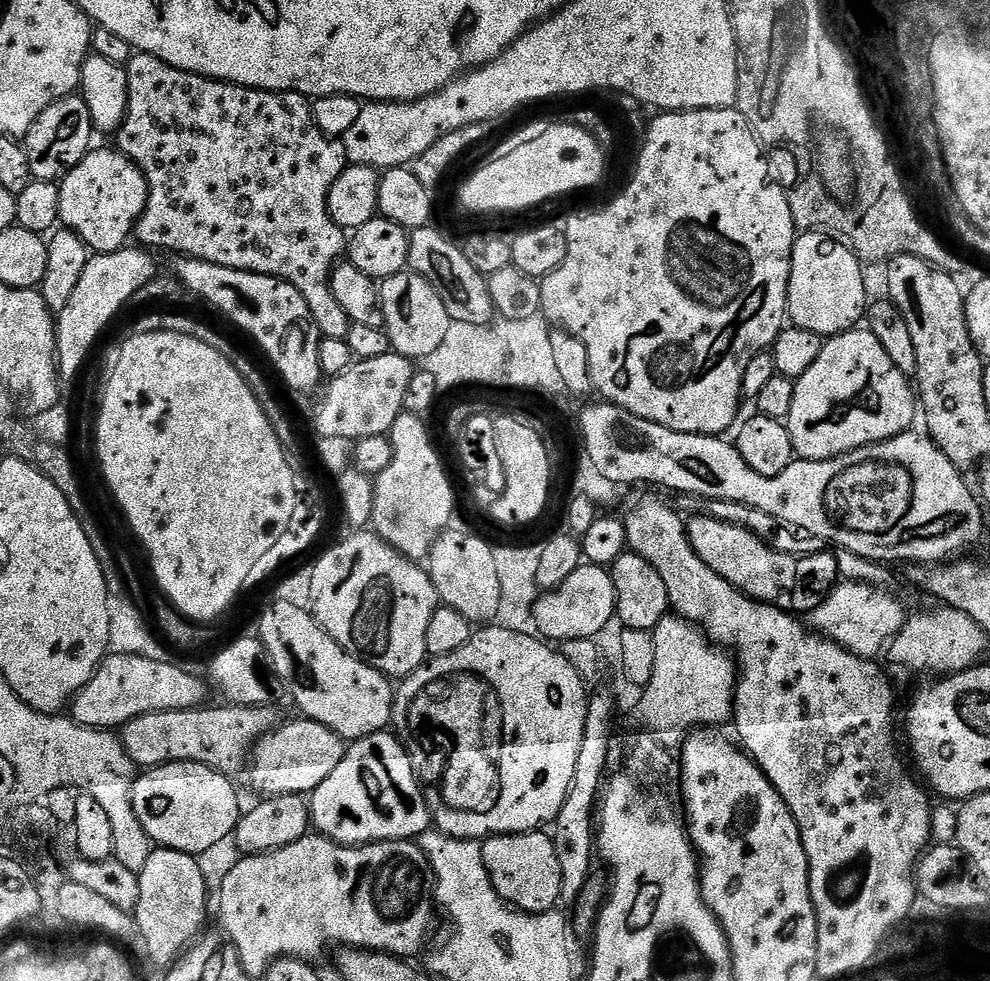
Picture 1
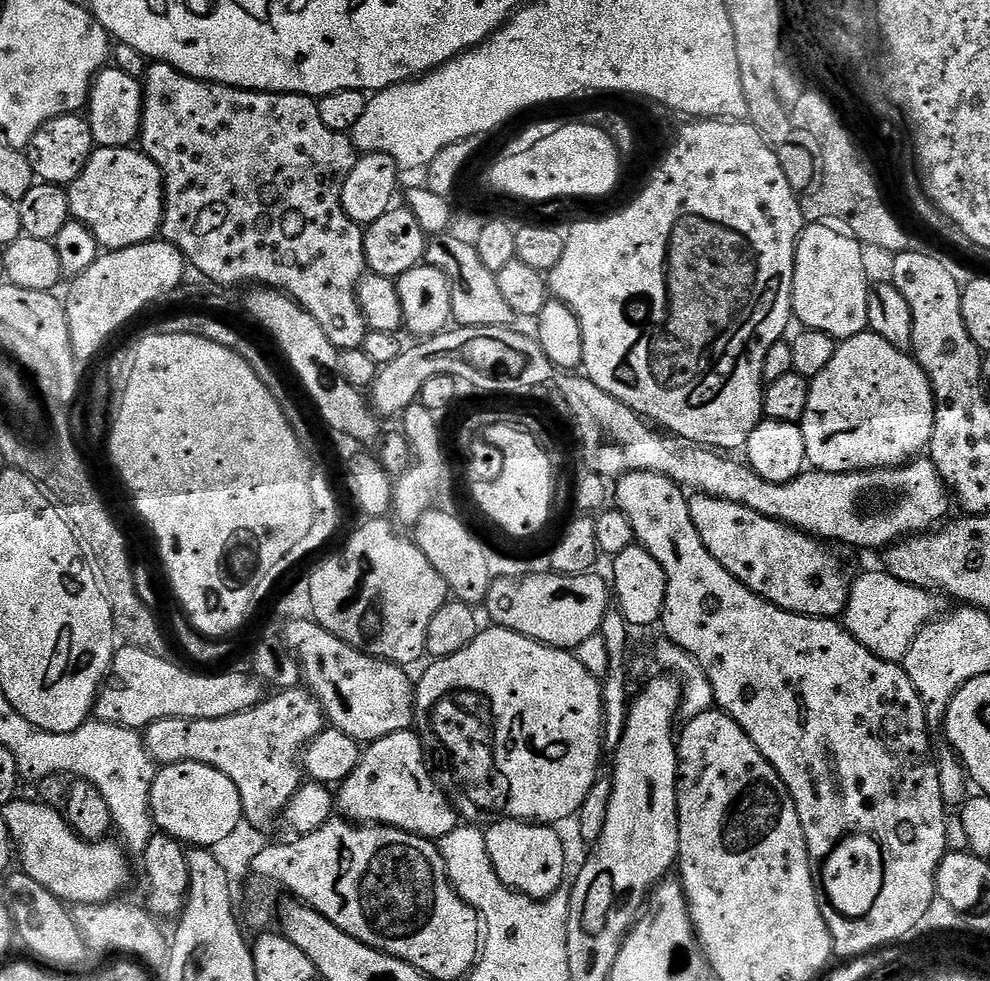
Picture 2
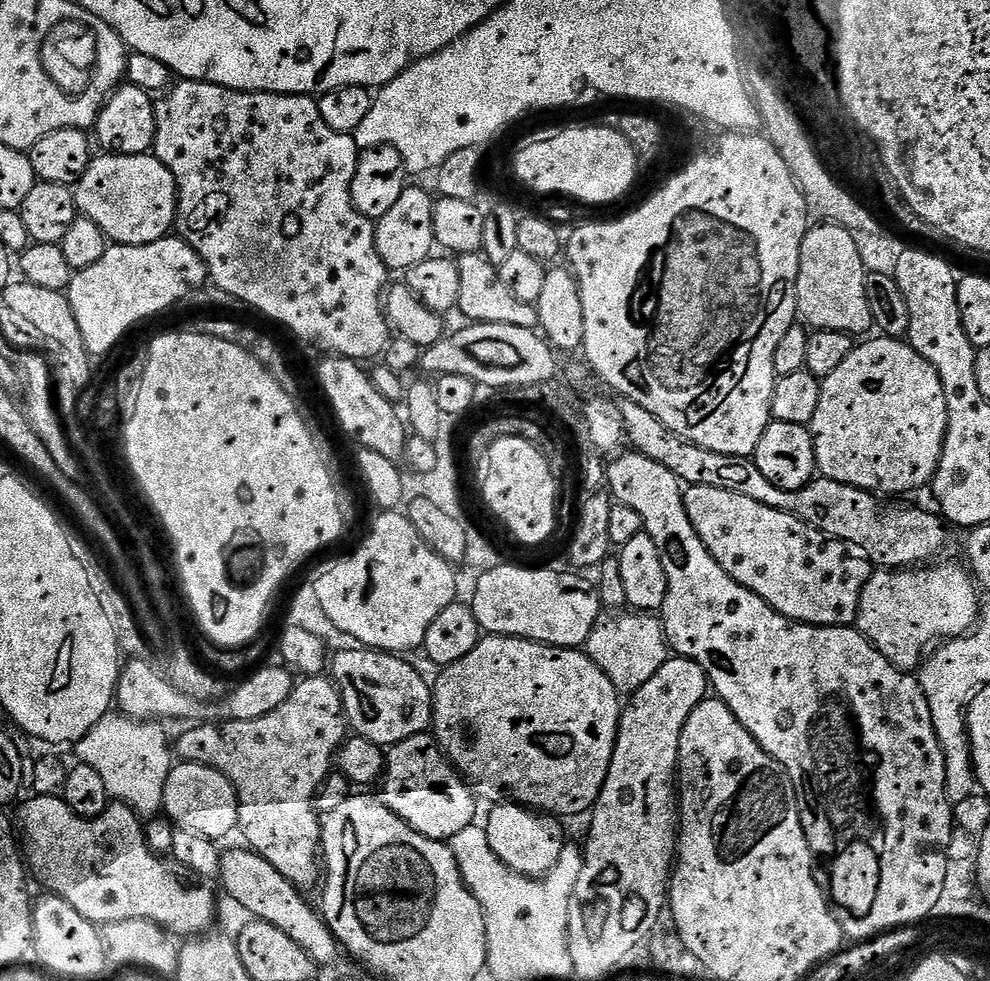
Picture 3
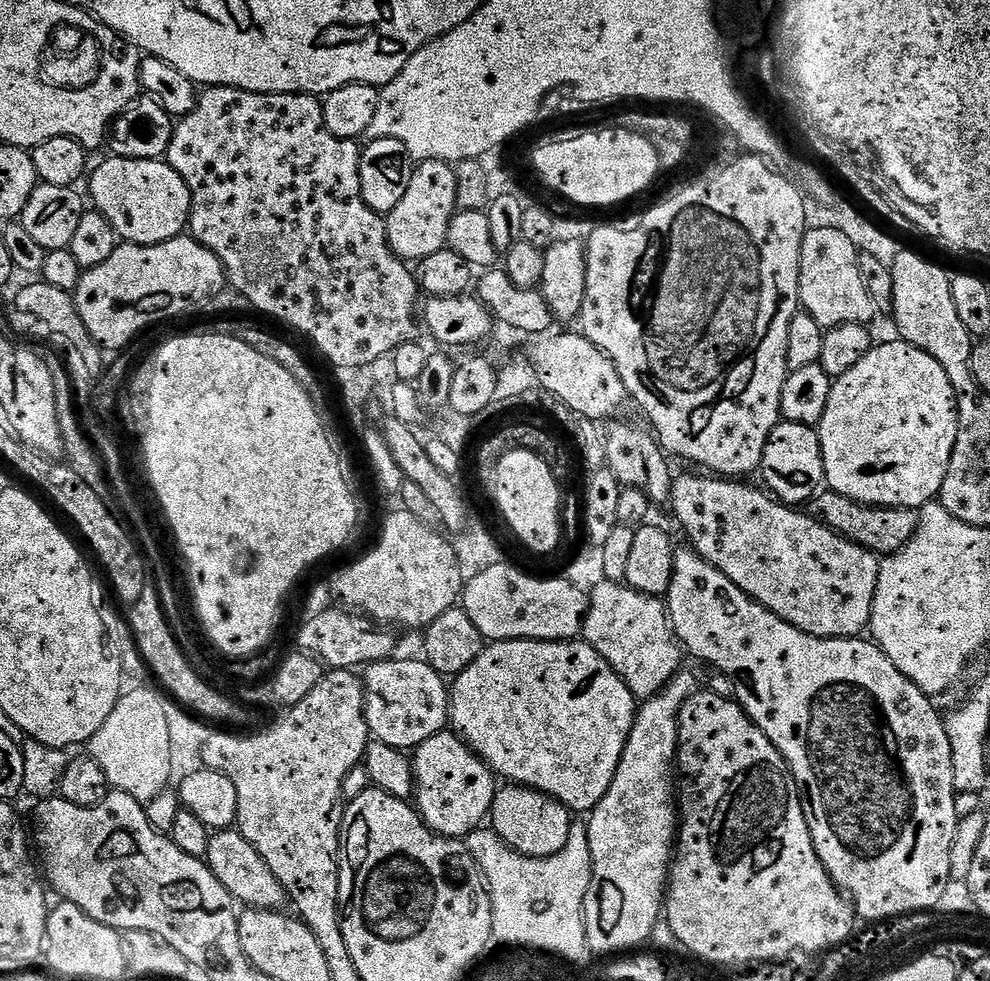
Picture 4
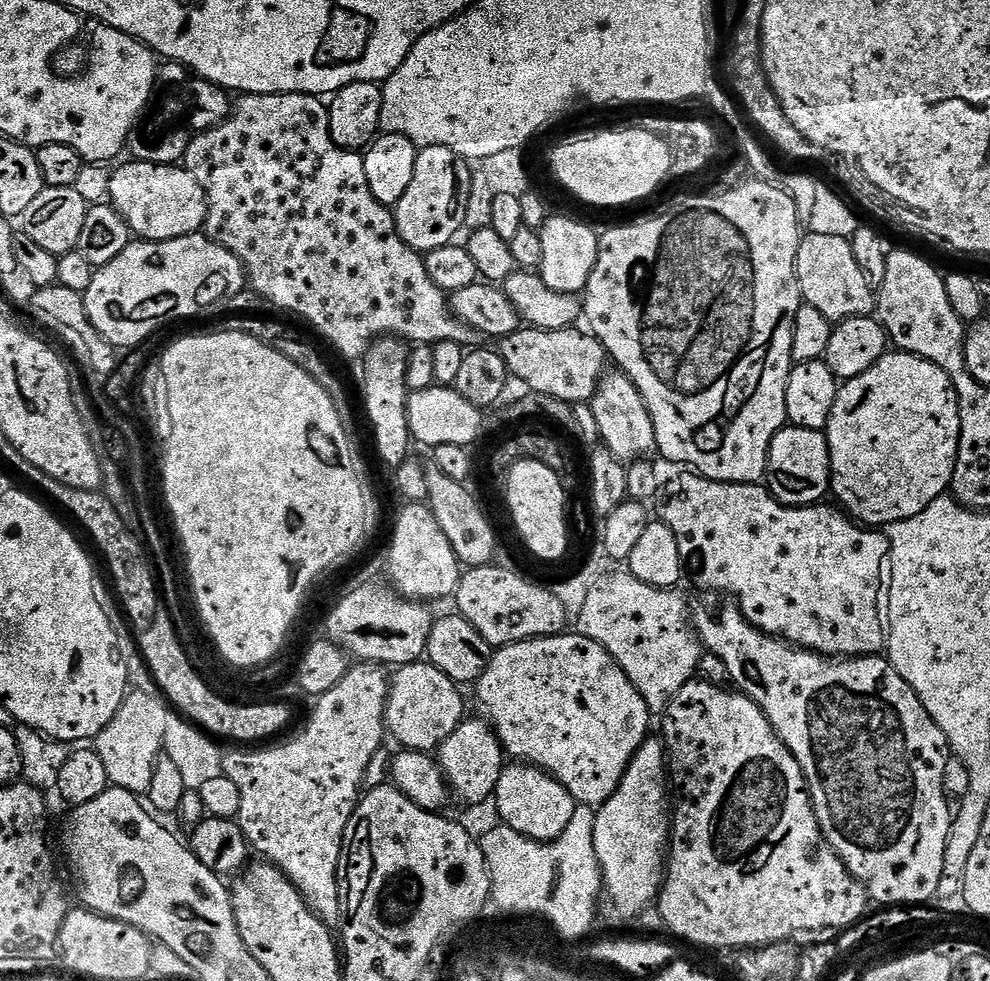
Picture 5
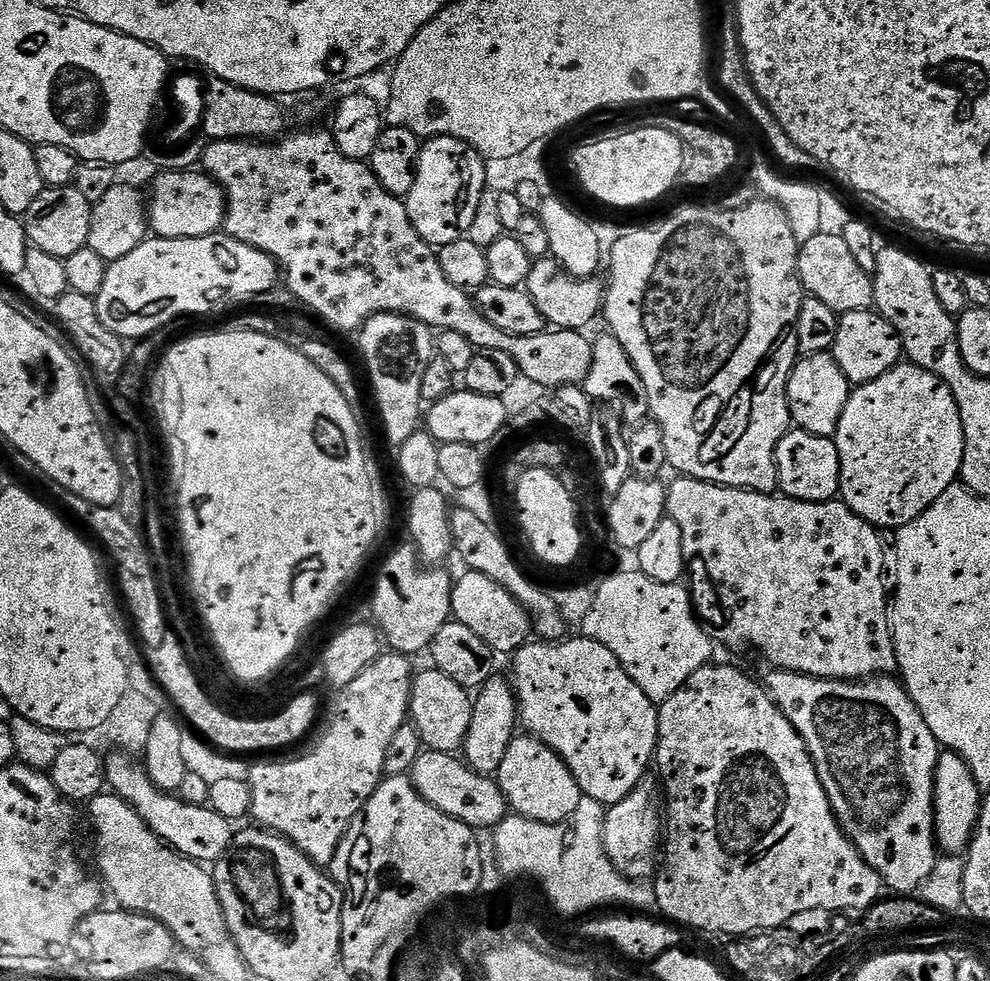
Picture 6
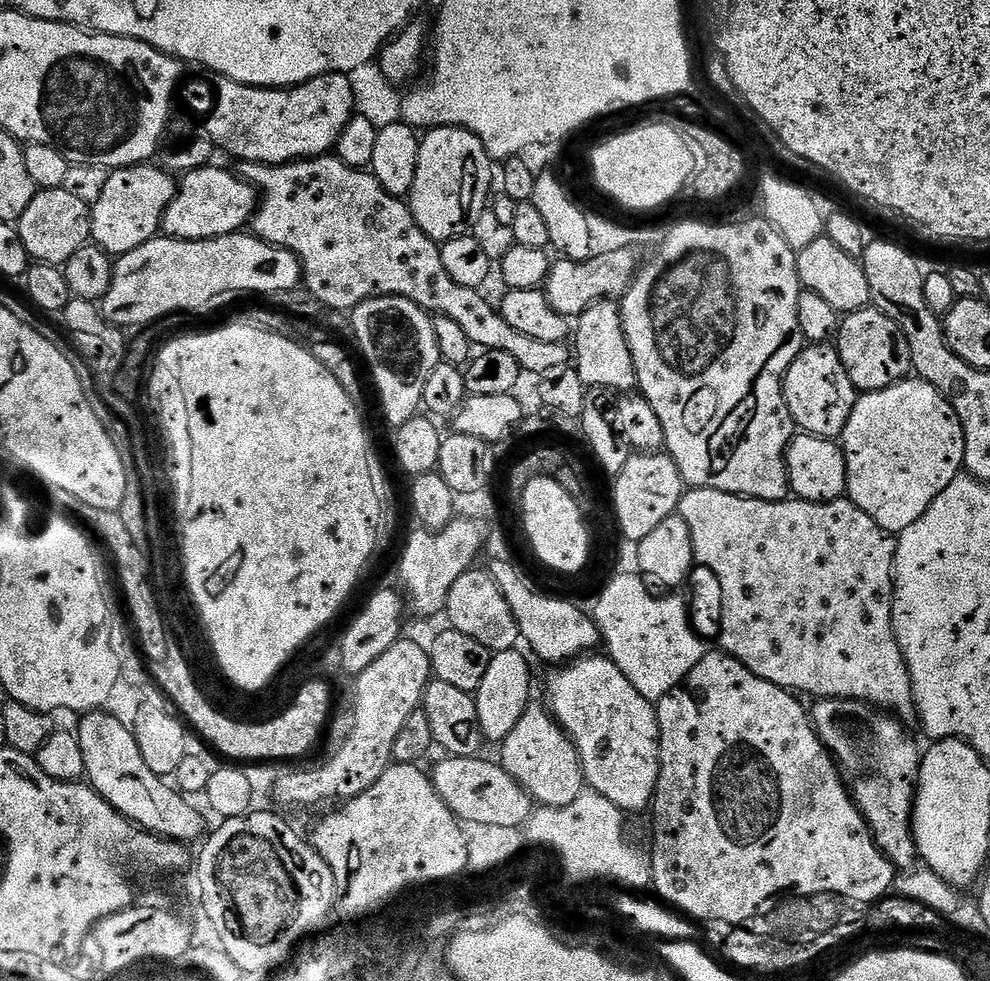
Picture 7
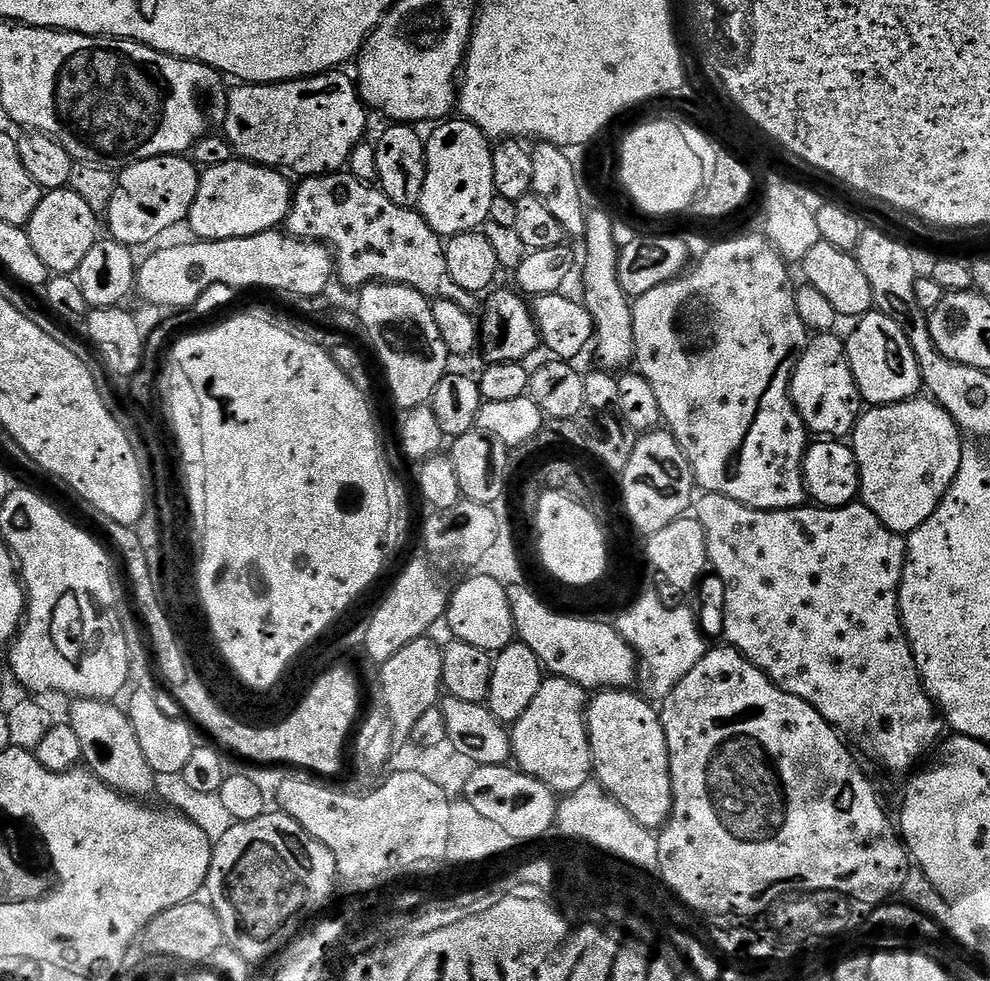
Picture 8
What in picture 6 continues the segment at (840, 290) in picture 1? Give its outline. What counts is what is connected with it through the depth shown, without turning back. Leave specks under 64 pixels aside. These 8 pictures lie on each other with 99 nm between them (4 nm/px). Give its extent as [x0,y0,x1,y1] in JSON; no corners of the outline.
[798,232,875,314]

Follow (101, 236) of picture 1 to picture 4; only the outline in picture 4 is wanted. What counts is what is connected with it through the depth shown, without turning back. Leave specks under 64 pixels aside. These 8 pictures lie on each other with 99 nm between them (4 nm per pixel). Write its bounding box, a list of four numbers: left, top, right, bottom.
[87,155,192,244]

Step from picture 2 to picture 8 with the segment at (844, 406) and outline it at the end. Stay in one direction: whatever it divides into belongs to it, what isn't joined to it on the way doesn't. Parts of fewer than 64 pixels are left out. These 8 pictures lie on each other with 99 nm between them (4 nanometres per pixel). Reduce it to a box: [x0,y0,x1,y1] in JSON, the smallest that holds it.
[850,398,966,534]

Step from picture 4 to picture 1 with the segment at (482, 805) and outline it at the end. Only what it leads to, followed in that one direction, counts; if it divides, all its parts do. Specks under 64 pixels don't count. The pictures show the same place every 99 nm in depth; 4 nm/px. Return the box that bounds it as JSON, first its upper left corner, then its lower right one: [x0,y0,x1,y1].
[308,730,434,846]

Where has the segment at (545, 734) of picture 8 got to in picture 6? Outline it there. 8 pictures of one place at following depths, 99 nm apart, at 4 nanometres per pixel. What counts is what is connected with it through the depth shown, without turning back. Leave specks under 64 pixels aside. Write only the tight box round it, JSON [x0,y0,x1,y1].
[494,734,582,824]

